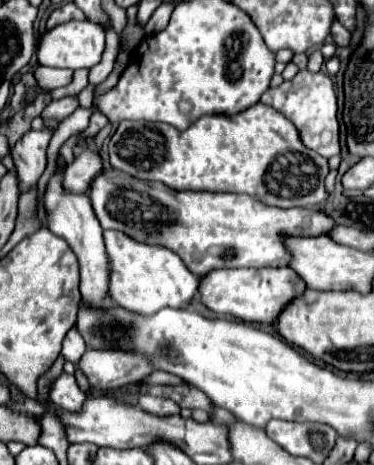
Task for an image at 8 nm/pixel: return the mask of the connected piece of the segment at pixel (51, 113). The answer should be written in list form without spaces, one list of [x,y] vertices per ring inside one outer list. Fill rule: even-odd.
[[[74,95],[74,97],[62,97],[62,99],[56,99],[56,101],[50,101],[48,105],[46,105],[46,109],[42,111],[42,117],[44,119],[60,119],[60,121],[64,121],[68,115],[72,115],[76,109],[80,107],[80,103],[78,103],[78,95]]]

